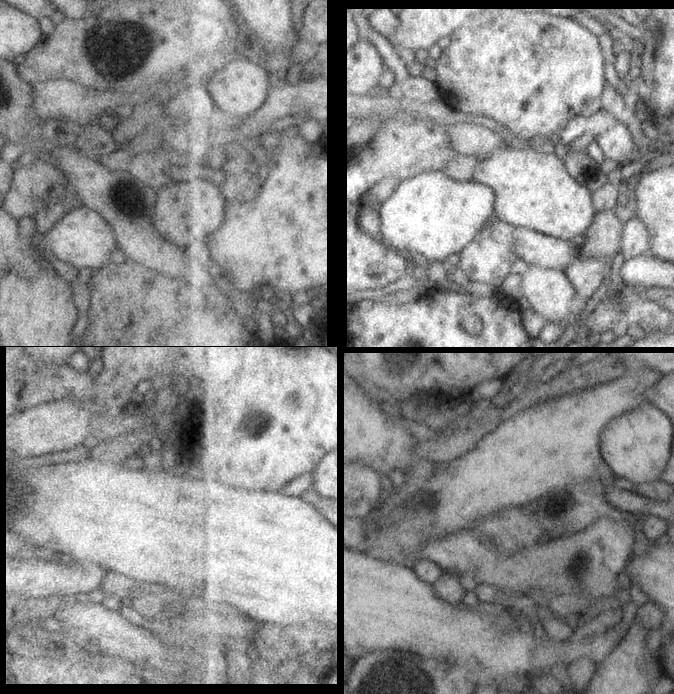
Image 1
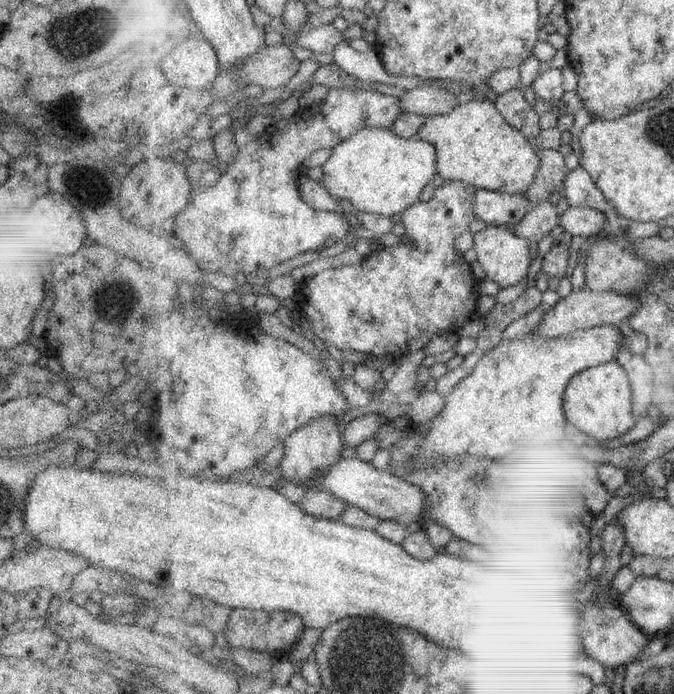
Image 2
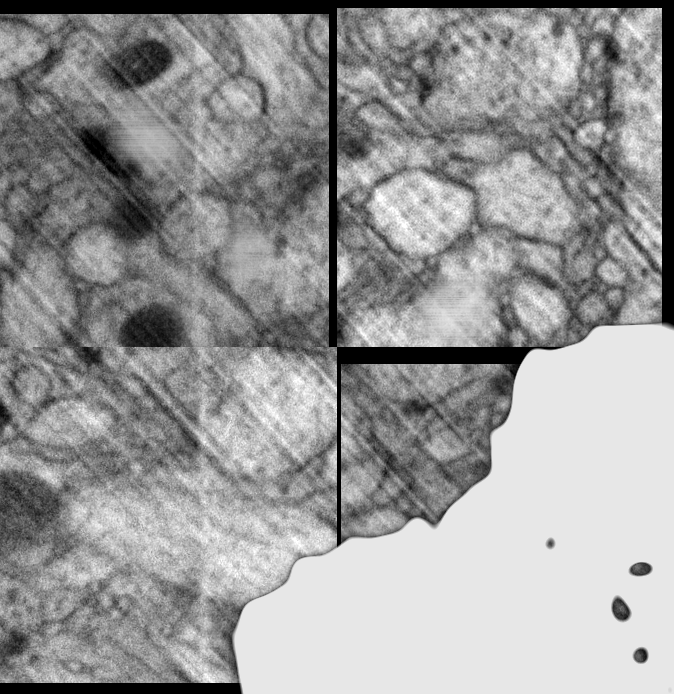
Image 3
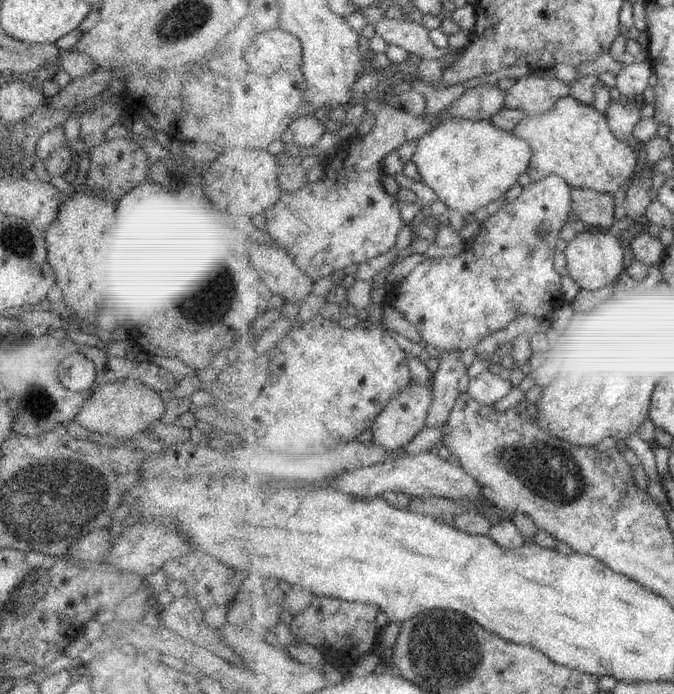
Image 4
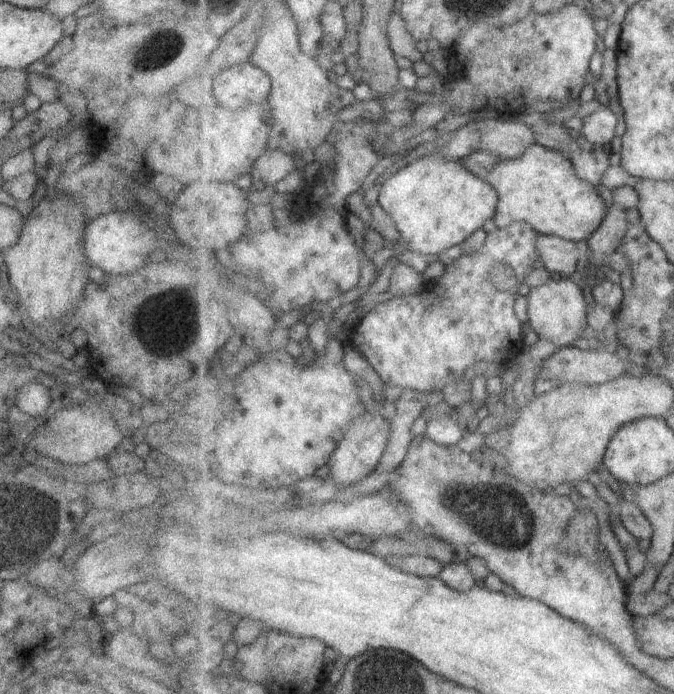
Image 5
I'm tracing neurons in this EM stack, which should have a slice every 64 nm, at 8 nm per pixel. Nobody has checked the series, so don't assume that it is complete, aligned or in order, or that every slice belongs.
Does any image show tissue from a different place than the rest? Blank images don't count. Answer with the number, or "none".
none

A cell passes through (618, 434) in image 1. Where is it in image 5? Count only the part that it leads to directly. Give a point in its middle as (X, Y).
(648, 451)

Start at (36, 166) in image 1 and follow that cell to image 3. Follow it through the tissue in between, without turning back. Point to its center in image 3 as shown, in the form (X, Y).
(20, 204)

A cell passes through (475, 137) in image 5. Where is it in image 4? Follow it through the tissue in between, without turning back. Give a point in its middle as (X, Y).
(349, 218)

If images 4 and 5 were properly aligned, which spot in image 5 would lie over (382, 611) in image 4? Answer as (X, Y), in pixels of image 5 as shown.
(329, 649)

